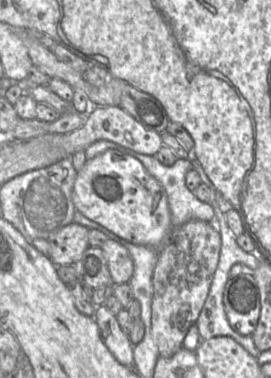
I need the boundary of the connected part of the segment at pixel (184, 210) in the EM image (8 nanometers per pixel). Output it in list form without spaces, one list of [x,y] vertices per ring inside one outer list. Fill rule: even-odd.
[[[99,140],[86,148],[86,160],[91,160],[108,149],[114,149],[138,159],[144,165],[146,170],[162,184],[168,196],[172,231],[191,220],[202,220],[217,226],[217,218],[215,216],[213,206],[207,202],[199,200],[186,186],[186,174],[189,170],[193,169],[192,161],[195,160],[194,153],[189,155],[186,159],[179,158],[172,166],[165,166],[156,158],[155,155],[140,154],[114,142]]]

